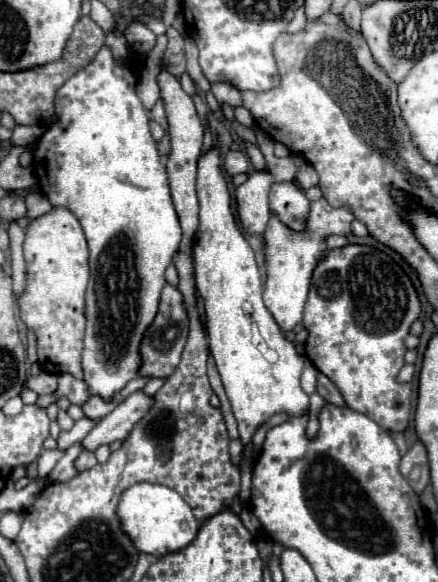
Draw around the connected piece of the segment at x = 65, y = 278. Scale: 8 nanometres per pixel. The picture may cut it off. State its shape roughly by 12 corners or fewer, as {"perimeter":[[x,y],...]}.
{"perimeter":[[67,208],[31,220],[17,304],[39,366],[81,378],[89,250]]}

